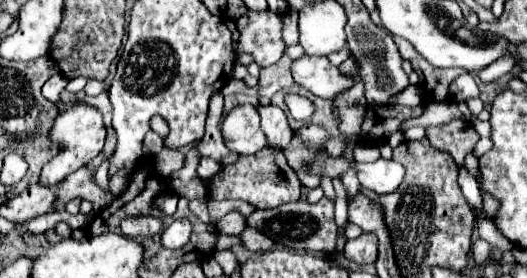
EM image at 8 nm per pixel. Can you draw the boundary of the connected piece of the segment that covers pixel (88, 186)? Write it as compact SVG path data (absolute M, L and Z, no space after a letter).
M87 167L77 169L75 173L71 173L69 177L65 177L65 181L61 181L61 185L57 185L55 189L55 209L63 209L63 205L71 199L89 199L95 207L95 211L107 207L115 197L110 192L105 192L95 185L93 175L87 171Z

